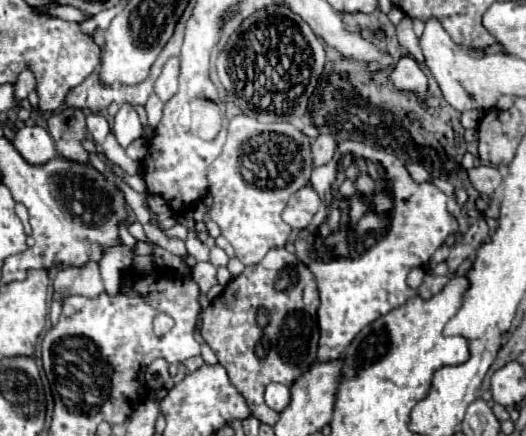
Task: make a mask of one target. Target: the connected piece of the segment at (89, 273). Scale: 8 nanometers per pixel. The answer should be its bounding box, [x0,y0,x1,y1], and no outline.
[53,264,103,300]

